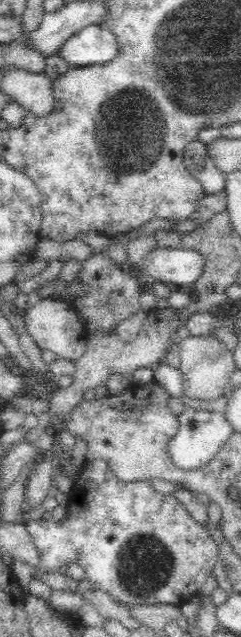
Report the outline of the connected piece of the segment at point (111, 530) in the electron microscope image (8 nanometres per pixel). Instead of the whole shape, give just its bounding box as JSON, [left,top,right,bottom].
[26,462,219,610]

